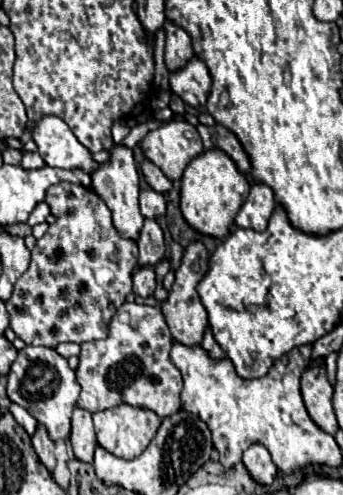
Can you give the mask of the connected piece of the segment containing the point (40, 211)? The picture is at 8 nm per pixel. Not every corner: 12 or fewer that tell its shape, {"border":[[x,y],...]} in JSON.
{"border":[[46,202],[34,208],[28,218],[28,226],[44,222],[50,214]]}

